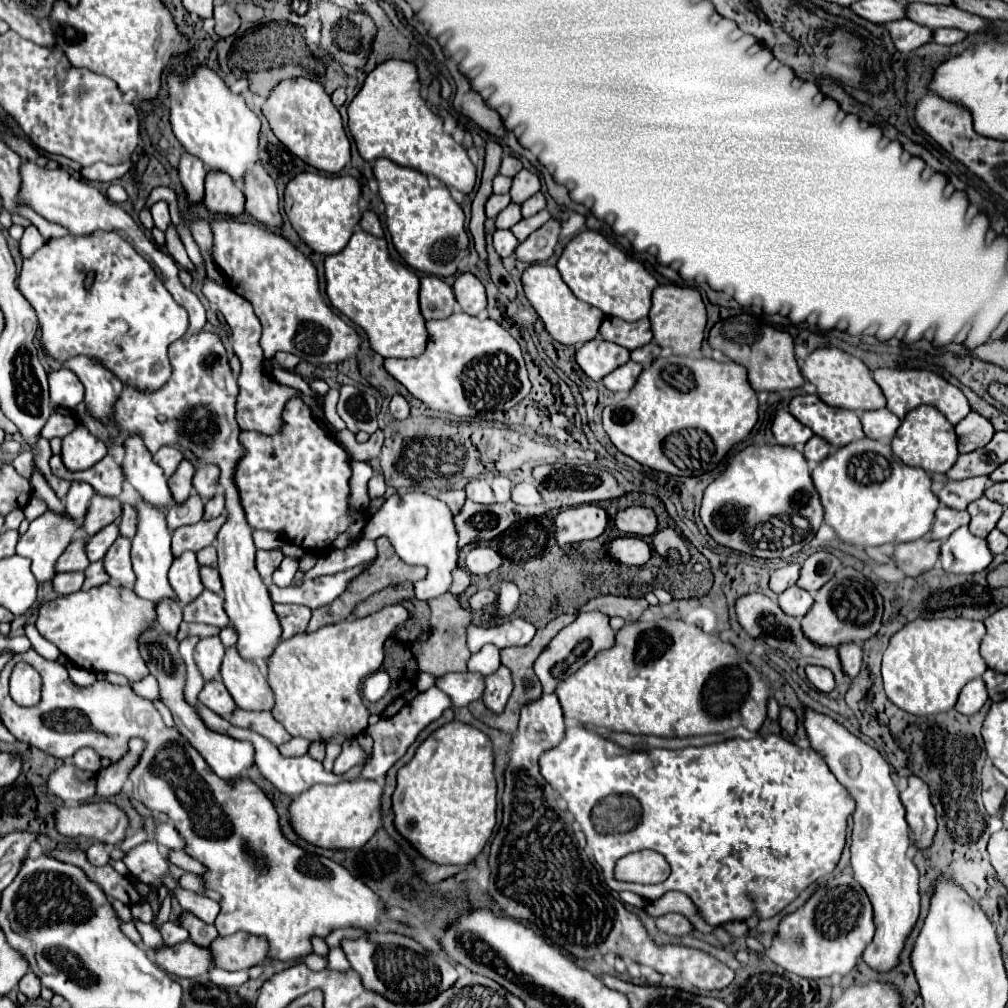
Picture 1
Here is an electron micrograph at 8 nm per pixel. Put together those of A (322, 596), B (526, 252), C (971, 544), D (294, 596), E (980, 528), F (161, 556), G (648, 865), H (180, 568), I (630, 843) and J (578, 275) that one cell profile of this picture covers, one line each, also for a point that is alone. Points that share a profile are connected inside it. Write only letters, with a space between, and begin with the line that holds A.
A D
B
C
E
F
G
H
I
J

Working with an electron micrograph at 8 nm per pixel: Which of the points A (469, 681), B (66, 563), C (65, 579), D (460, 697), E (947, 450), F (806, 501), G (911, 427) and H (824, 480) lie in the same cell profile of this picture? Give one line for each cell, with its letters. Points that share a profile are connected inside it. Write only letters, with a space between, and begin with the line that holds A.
A D
B
C
E G
F
H

